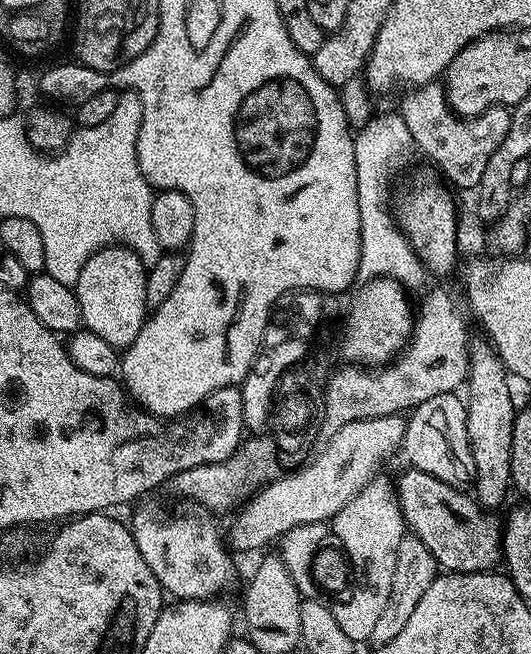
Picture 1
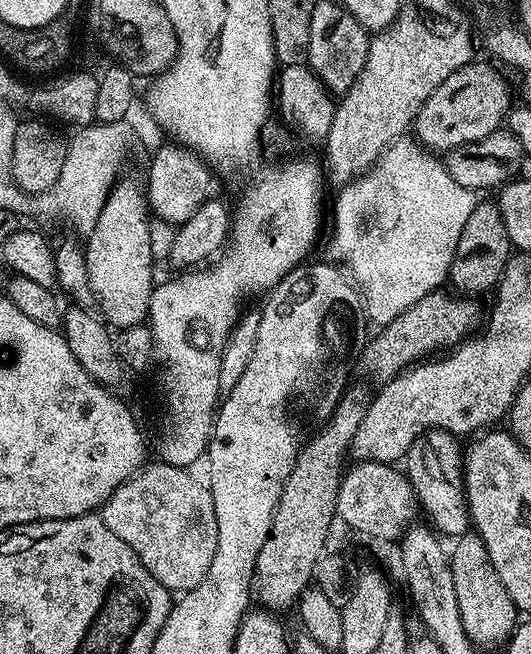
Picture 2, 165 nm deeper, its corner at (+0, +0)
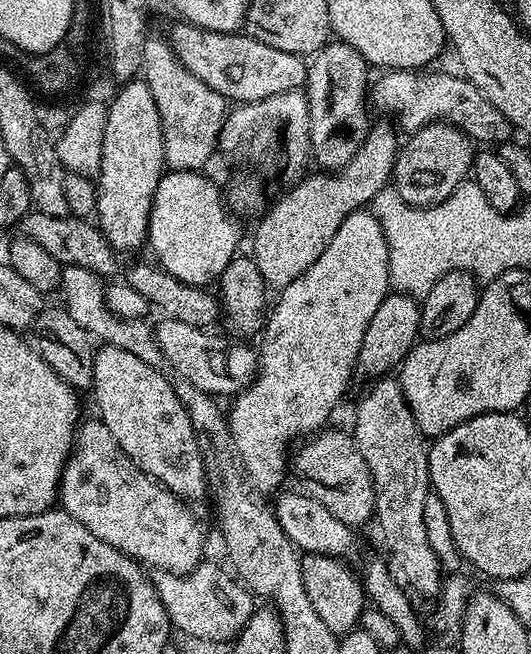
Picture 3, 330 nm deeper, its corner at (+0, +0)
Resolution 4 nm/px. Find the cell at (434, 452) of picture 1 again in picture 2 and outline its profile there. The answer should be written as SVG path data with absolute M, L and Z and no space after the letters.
M433 430L424 433L412 443L406 457L406 475L412 484L416 495L416 503L428 517L427 523L441 537L455 538L469 531L470 521L468 519L468 501L464 499L464 458L462 455L462 444L451 432Z

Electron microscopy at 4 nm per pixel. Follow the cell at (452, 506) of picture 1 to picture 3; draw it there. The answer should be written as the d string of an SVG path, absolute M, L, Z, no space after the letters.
M328 431L315 433L291 453L291 475L300 479L299 487L304 495L312 496L319 504L326 506L326 510L330 510L334 518L353 526L361 526L360 524L373 519L376 510L370 466L366 466L366 458L362 458L355 439L349 433L347 436L344 432Z

